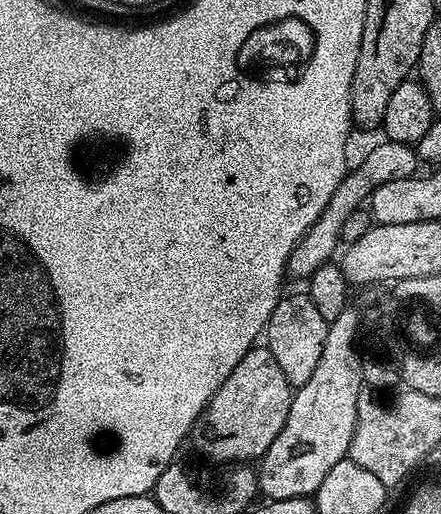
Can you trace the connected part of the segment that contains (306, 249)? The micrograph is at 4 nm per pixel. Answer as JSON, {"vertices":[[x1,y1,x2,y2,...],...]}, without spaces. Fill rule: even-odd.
{"vertices":[[380,140,380,143,361,160,357,170,352,168,345,173,344,179,340,181,334,192,334,196,330,196,330,204,326,204,322,216,318,216,318,220,314,220,314,224,304,233,302,240,298,240,298,244,288,261,287,273,291,277,293,274,294,277,301,278,301,280,311,278,314,272,318,272,318,268,329,263,331,258,328,257,332,253,334,253,333,255,337,253,336,246,341,245,340,233,346,216,350,216,350,212,361,209,369,201,370,195,376,187,394,180,415,178,419,171,416,169,421,169,421,166,422,163,417,158,415,149,409,143]]}

